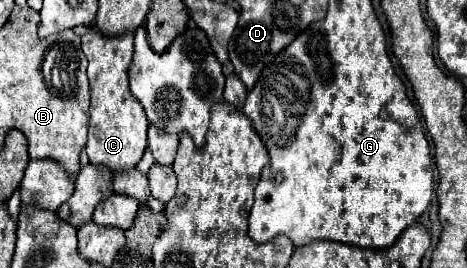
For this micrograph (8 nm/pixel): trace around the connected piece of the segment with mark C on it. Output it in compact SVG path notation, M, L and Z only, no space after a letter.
M89 28L83 36L81 48L89 60L87 76L91 84L91 110L89 110L89 142L87 156L91 164L109 168L111 172L131 170L139 164L147 148L147 128L143 106L129 92L127 70L133 58L133 34L107 38L97 28Z

